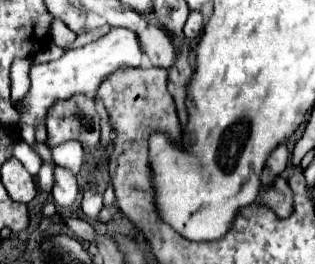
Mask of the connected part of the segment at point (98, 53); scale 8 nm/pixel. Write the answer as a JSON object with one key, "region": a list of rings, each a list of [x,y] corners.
{"region":[[[114,27],[106,35],[102,35],[100,39],[96,39],[96,41],[84,45],[84,47],[66,51],[56,61],[32,65],[32,69],[30,69],[32,85],[30,85],[30,91],[28,91],[28,99],[24,99],[26,115],[22,115],[20,121],[26,123],[26,125],[36,127],[36,119],[38,117],[46,119],[46,111],[54,101],[68,99],[68,97],[72,97],[76,93],[96,95],[102,81],[108,75],[112,75],[114,71],[124,69],[124,67],[140,67],[142,53],[144,51],[140,47],[140,39],[136,39],[134,31],[124,29],[124,27]]]}

